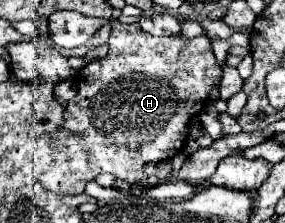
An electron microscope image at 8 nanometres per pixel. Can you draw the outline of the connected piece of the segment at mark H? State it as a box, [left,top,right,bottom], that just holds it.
[33,18,221,196]

